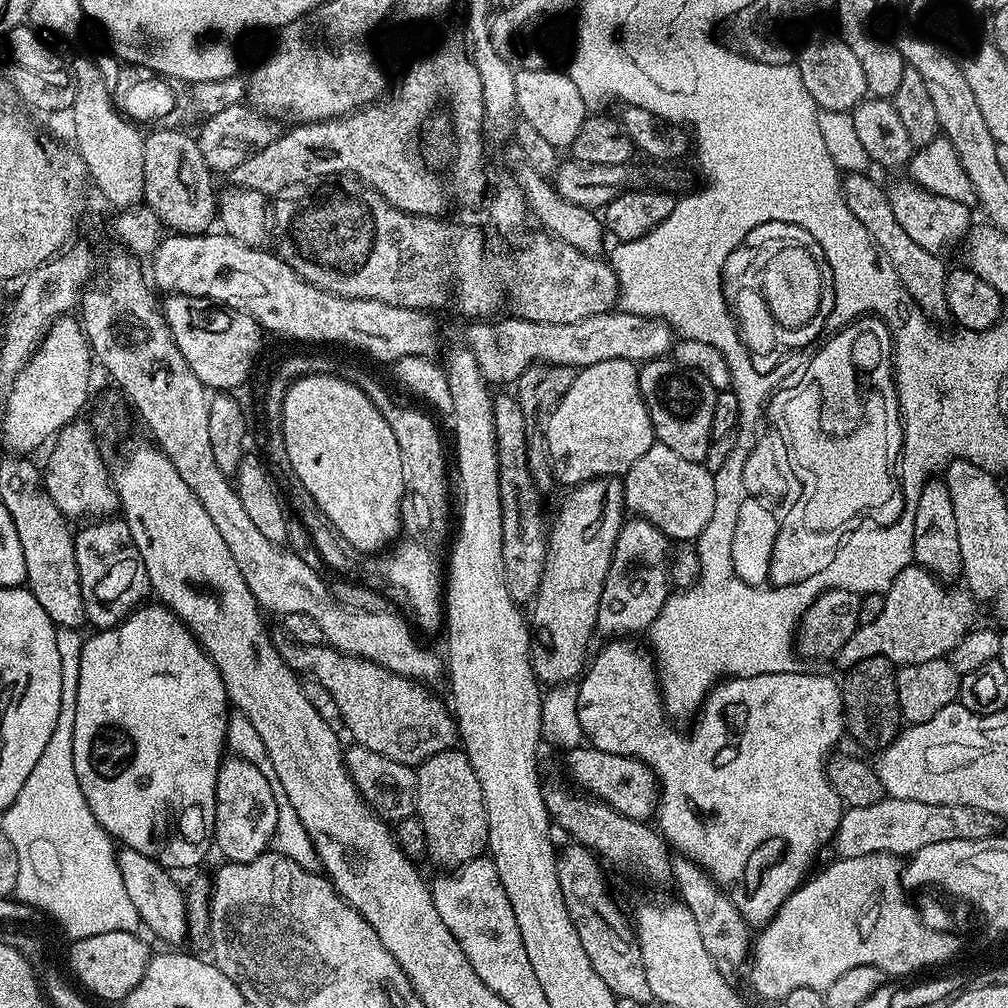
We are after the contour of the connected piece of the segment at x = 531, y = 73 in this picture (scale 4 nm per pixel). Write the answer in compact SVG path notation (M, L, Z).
M525 66L521 67L514 78L514 94L516 95L517 113L519 113L523 119L528 120L530 122L530 126L534 126L534 130L538 130L538 134L542 134L545 145L551 146L557 150L564 150L571 146L574 142L574 138L578 138L578 130L582 130L582 122L586 115L586 109L584 109L586 108L586 101L582 98L582 94L578 94L578 86L574 86L574 82L568 77L567 71L560 70L560 72L551 72L551 67L548 66L538 70L530 70Z

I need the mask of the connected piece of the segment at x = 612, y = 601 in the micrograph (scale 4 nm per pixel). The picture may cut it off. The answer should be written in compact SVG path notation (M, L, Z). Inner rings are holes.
M625 519L614 546L602 602L598 602L596 632L604 638L628 638L652 625L670 595L670 541L650 522Z

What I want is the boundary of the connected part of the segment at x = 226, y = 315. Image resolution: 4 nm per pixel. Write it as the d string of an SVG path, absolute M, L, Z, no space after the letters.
M168 294L163 297L162 311L178 350L182 350L182 358L186 358L190 370L198 374L205 389L236 390L232 388L247 382L252 363L260 352L260 323L245 312L223 306L204 308L204 304L199 296Z

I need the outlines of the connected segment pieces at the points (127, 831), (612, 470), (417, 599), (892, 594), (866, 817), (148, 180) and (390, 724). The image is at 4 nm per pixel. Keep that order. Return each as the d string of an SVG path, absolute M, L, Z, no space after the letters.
M148 602L130 613L121 624L114 628L96 630L85 639L82 646L82 662L78 670L78 698L74 710L74 770L80 779L82 794L88 798L90 810L96 814L98 822L108 831L109 836L118 838L126 848L133 848L149 856L164 868L199 869L200 863L208 856L208 847L214 844L214 818L216 817L216 783L220 761L226 756L228 739L228 717L230 701L222 674L212 659L204 653L196 640L196 635L184 627L182 621L169 608L159 602Z
M606 358L606 362L594 362L594 366L579 369L574 378L574 386L570 386L570 390L566 390L564 397L548 413L543 429L544 440L548 444L548 458L552 461L552 471L555 479L559 483L561 480L562 483L568 484L567 486L585 484L588 480L602 478L603 476L623 477L624 473L630 470L630 466L634 466L634 462L638 462L638 458L642 458L642 454L646 454L646 450L650 450L650 446L657 443L654 426L650 422L650 414L646 410L646 402L640 393L640 368L633 361L623 360L622 358Z
M409 538L402 541L389 552L381 554L364 553L358 551L356 547L350 547L349 560L357 562L359 569L364 572L362 582L366 587L383 593L395 607L400 606L403 615L417 631L436 632L439 629L441 631L446 620L443 563L440 564L436 556L438 554L424 544Z
M909 566L894 578L884 593L882 614L874 622L861 624L834 657L841 669L853 668L859 660L881 656L897 666L930 662L947 657L970 630L968 619L978 607L971 592L963 587L945 586L927 568Z
M885 798L874 802L874 806L848 808L840 817L840 825L834 837L835 855L839 858L862 858L866 854L889 852L891 856L907 858L913 852L922 850L922 846L931 846L934 842L954 842L955 840L981 840L984 836L995 836L1001 831L1001 817L974 806L934 806L930 802L917 800L894 800Z
M160 126L144 136L142 174L143 203L152 209L165 229L181 236L198 236L209 231L217 219L217 193L212 193L214 173L202 158L197 137L179 132L172 126Z
M276 630L272 632L272 641L278 654L297 674L307 674L316 680L338 702L340 719L343 727L348 727L348 732L355 743L366 746L394 762L402 762L409 766L418 766L423 760L430 759L434 754L444 752L447 748L456 748L458 744L458 729L449 705L444 704L432 693L431 687L425 686L419 680L411 680L408 676L399 676L374 662L364 660L361 656L348 656L339 652L331 644L303 644L292 639L287 632Z

